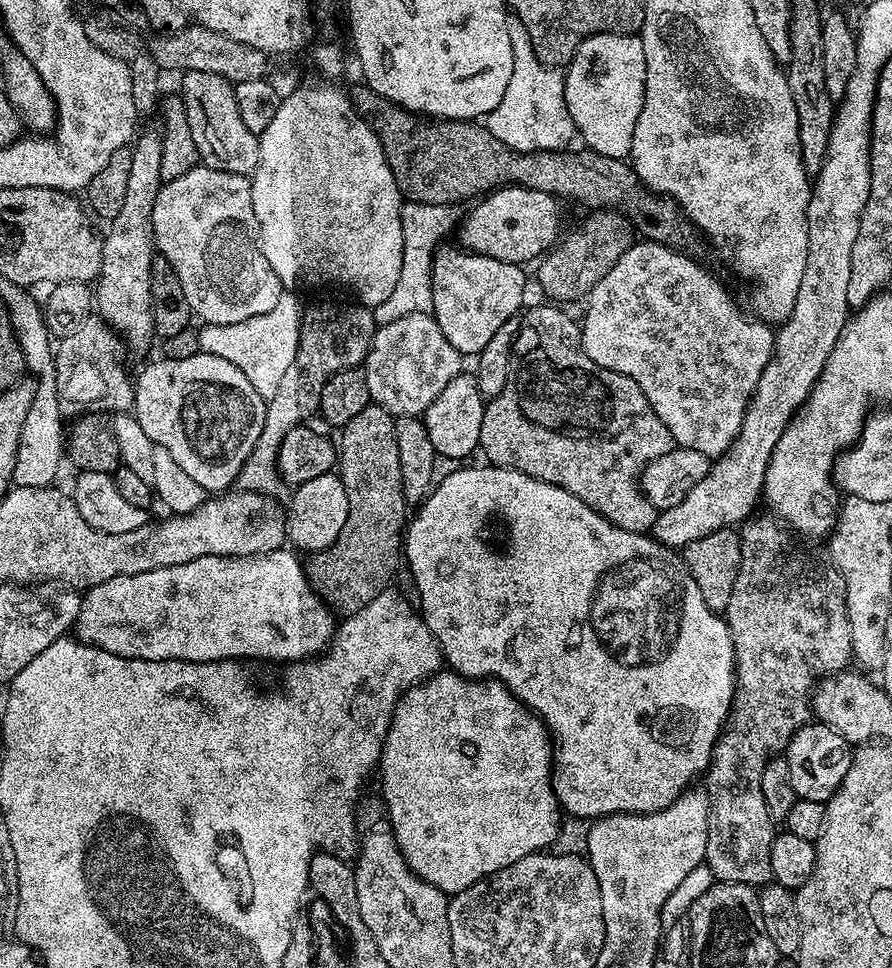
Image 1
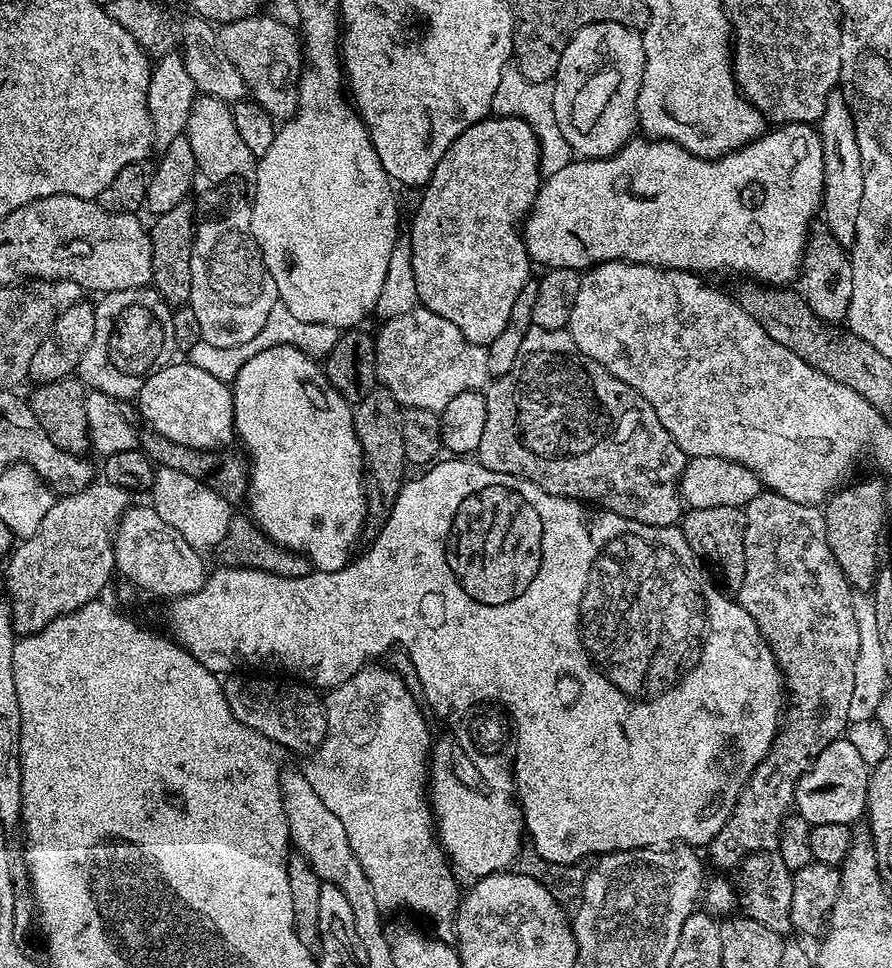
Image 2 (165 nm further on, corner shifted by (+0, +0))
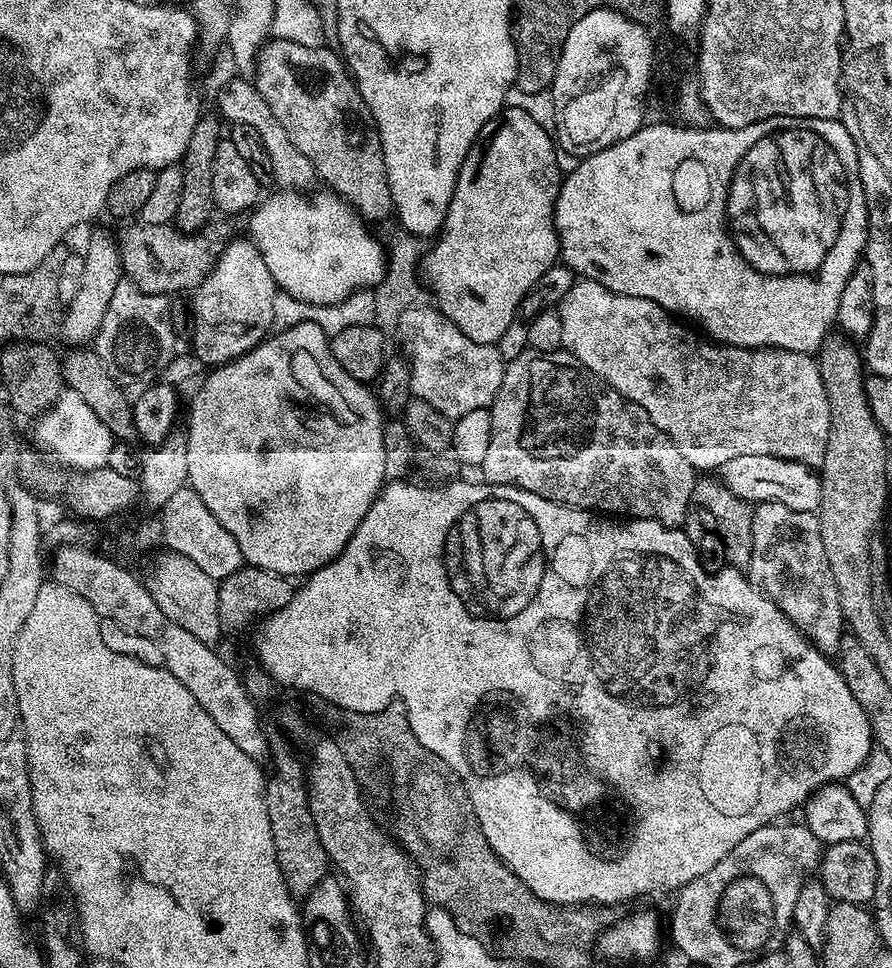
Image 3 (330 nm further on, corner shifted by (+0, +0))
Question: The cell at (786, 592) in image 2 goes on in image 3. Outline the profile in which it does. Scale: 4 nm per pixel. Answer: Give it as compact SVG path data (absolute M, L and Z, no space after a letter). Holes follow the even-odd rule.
M762 502L752 509L752 529L754 530L754 550L746 569L746 575L755 588L759 588L794 622L794 626L825 654L839 653L846 635L846 625L842 614L842 602L838 598L838 586L834 574L830 574L830 562L826 562L826 546L822 546L820 518L816 512L790 510L782 502Z

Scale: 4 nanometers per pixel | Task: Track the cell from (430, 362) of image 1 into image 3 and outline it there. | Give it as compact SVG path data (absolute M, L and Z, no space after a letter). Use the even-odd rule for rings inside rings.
M415 304L402 312L399 318L397 333L401 336L411 366L411 378L409 389L419 400L429 402L430 406L439 413L455 420L462 414L468 414L472 410L491 407L498 390L501 388L504 377L505 361L500 356L499 349L493 344L474 342L458 330L456 326L440 310L434 306L422 306Z

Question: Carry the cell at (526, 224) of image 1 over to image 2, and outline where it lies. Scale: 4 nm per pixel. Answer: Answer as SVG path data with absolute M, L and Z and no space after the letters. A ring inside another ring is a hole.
M782 124L775 130L765 131L763 135L736 152L725 156L705 158L687 152L669 140L633 138L613 156L603 156L600 160L587 158L573 159L572 163L562 166L558 174L550 174L541 183L532 210L522 225L522 239L529 260L549 268L574 268L587 270L597 264L627 260L629 264L653 264L656 268L677 268L679 272L745 272L748 278L765 286L788 286L800 275L804 263L804 250L808 247L812 219L821 211L824 202L824 150L820 133L810 124Z

